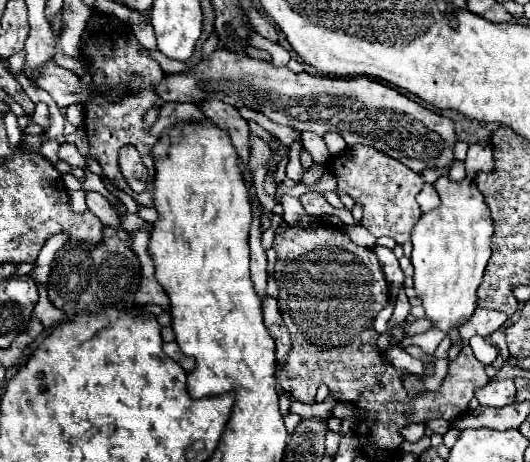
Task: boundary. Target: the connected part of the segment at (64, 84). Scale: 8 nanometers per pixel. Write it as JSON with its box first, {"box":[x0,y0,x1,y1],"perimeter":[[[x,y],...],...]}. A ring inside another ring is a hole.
{"box":[37,64,131,108],"perimeter":[[[57,64],[43,66],[37,84],[39,88],[47,90],[53,96],[59,108],[67,108],[71,104],[87,104],[95,96],[103,96],[109,102],[117,102],[131,92],[129,84],[117,84],[117,86],[97,86],[93,82],[83,84],[77,74]]]}

